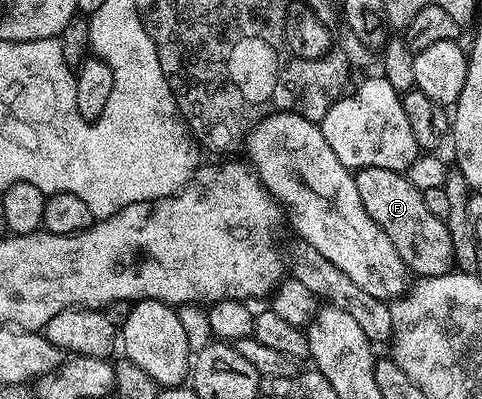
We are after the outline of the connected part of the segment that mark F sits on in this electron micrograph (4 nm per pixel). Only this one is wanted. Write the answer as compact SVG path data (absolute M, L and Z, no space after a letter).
M359 168L353 175L364 210L368 210L372 222L388 234L388 242L396 246L396 254L400 254L415 277L439 276L451 271L450 235L446 221L435 218L428 206L424 206L422 192L412 186L409 175L379 168Z

